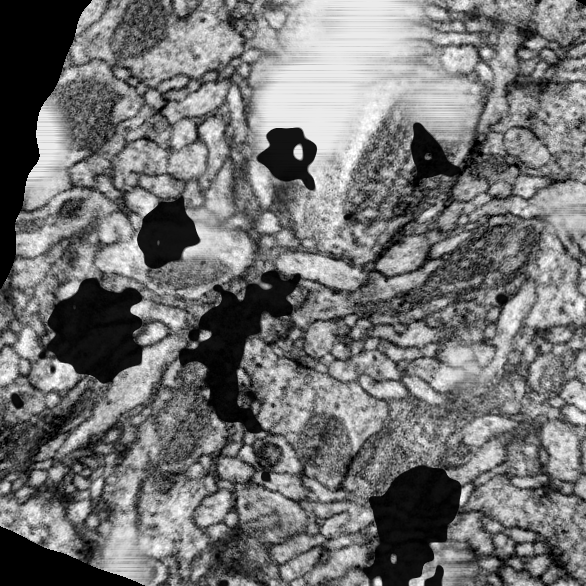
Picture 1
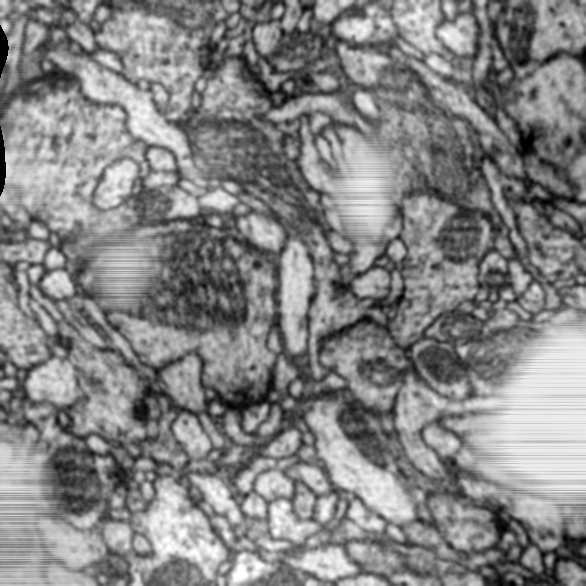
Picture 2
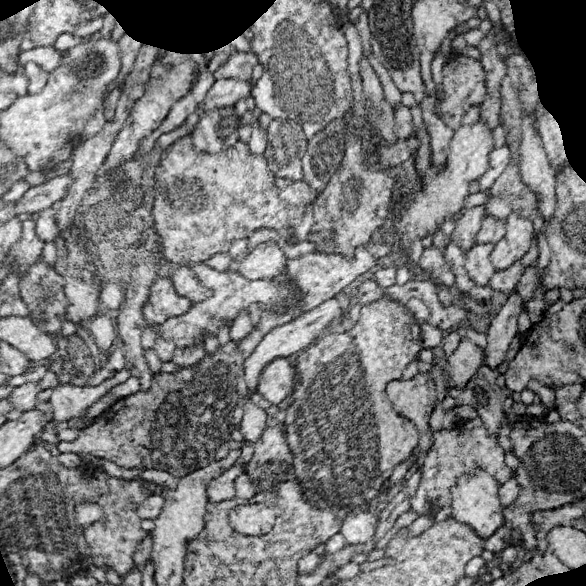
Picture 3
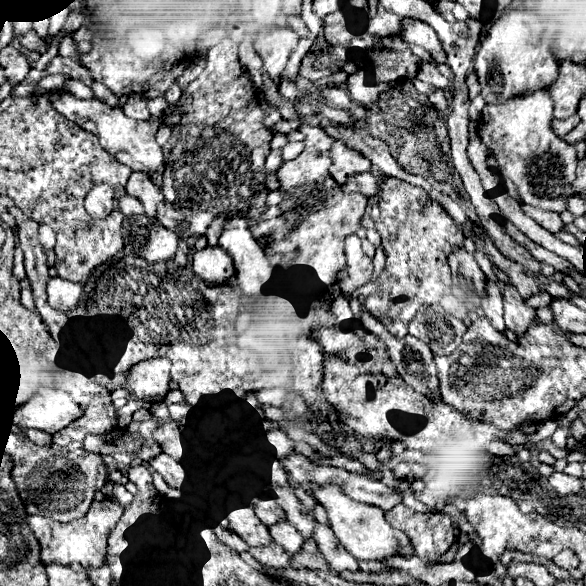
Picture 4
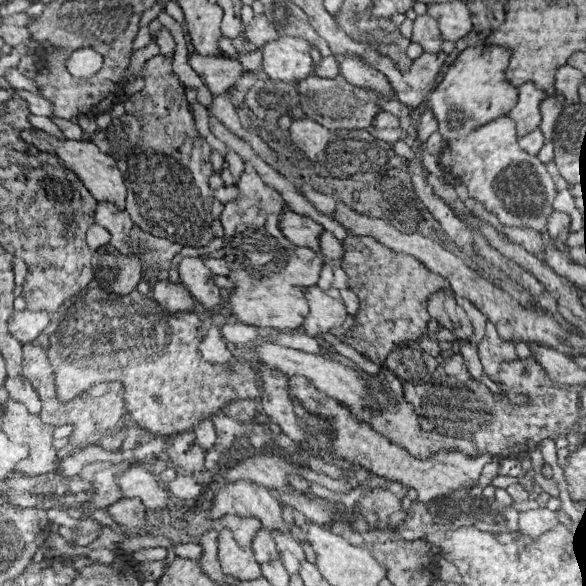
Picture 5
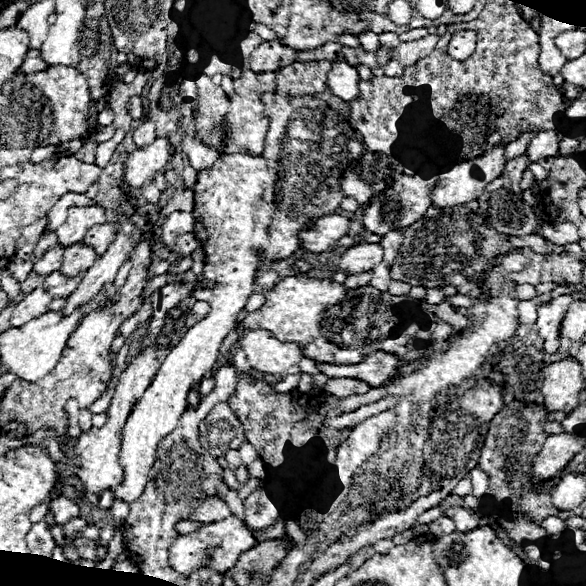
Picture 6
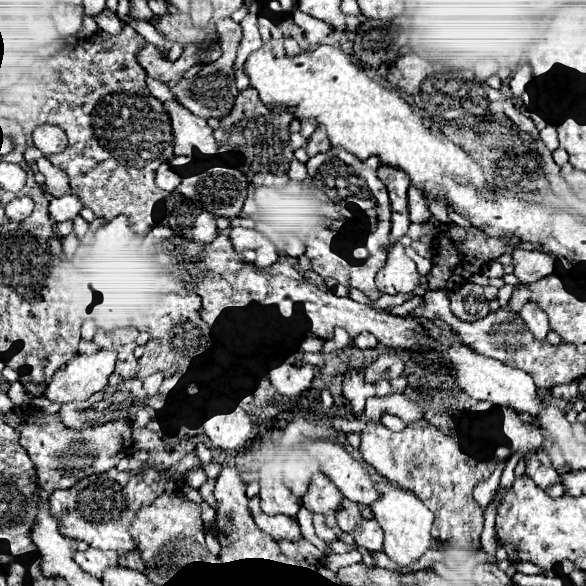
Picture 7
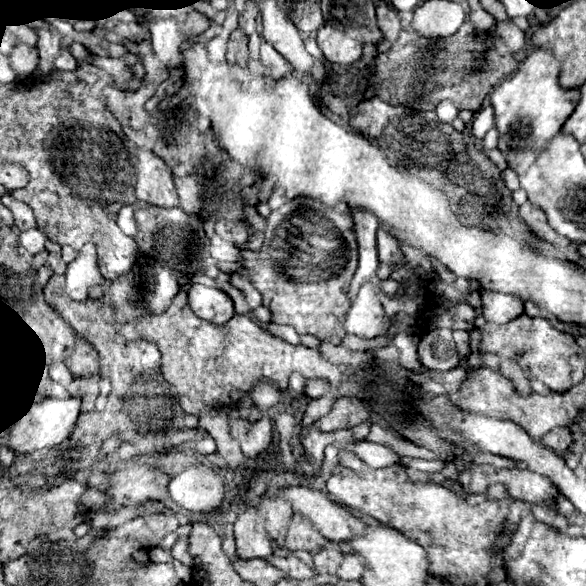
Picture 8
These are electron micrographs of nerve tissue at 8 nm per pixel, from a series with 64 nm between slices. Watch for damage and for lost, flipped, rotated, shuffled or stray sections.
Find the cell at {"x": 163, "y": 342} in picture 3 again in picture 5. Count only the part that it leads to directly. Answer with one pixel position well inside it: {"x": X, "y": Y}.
{"x": 226, "y": 194}

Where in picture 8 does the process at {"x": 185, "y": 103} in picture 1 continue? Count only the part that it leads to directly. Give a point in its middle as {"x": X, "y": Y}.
{"x": 135, "y": 484}

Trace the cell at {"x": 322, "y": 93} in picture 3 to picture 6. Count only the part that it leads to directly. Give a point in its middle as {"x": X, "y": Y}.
{"x": 183, "y": 470}

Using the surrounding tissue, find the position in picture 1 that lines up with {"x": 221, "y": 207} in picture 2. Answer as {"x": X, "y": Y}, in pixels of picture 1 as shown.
{"x": 439, "y": 222}

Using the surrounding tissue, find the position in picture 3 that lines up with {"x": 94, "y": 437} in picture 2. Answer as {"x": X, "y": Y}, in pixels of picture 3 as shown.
{"x": 509, "y": 458}

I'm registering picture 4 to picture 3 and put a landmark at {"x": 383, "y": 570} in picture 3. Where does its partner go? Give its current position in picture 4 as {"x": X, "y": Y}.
{"x": 8, "y": 306}

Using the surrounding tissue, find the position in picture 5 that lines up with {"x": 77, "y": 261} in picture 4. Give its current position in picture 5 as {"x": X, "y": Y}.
{"x": 43, "y": 294}

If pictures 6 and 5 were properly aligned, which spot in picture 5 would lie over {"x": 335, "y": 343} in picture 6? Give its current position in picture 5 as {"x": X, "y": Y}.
{"x": 291, "y": 265}

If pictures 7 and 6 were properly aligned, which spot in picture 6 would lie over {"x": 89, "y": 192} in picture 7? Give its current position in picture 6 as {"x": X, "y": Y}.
{"x": 404, "y": 79}

